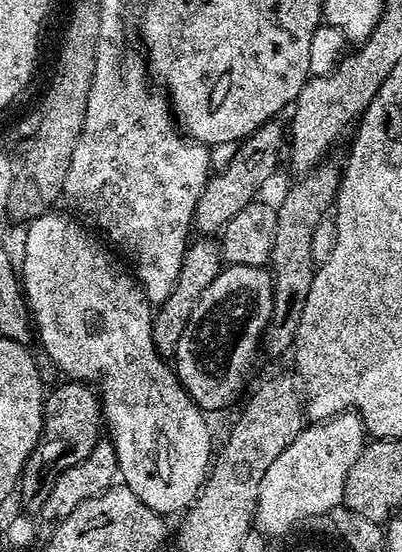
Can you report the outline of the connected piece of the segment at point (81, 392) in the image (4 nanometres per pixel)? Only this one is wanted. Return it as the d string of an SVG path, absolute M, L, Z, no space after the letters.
M65 380L52 387L45 396L45 419L43 433L37 441L33 455L29 458L28 473L45 474L48 470L56 471L57 462L62 467L81 462L95 448L103 434L103 415L101 399L92 385L81 380Z

